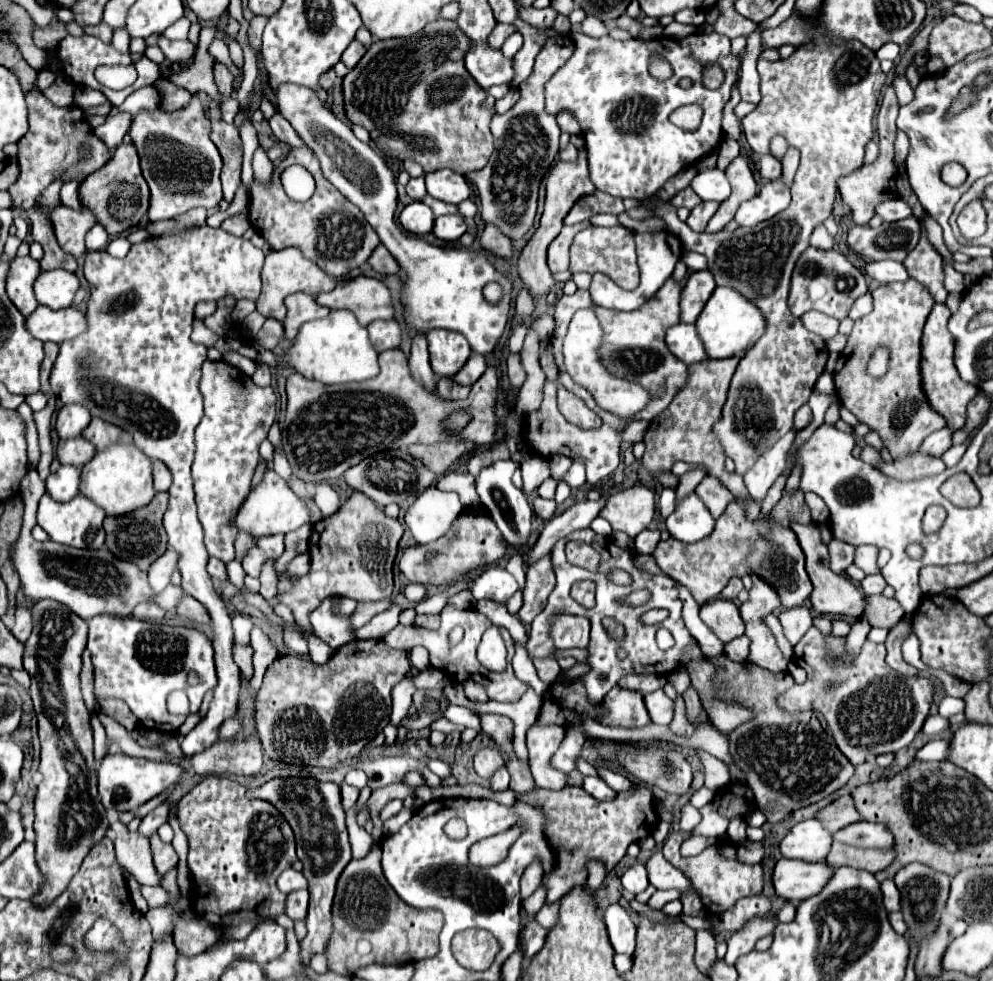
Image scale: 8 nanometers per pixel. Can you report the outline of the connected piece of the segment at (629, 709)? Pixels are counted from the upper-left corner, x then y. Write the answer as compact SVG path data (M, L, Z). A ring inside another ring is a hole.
M611 688L609 694L603 700L605 714L597 716L595 720L603 726L615 726L615 728L643 728L647 726L649 714L643 704L641 692L625 690L625 688Z

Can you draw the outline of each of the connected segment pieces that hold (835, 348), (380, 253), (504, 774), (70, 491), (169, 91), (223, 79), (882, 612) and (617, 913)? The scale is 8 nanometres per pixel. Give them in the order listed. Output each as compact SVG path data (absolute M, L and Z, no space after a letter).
M838 333L833 338L826 341L829 352L841 353L847 343L848 336Z
M379 244L379 246L375 248L373 256L369 258L369 264L371 264L373 270L377 270L377 272L381 272L381 274L397 274L397 272L401 270L399 264L397 264L397 260L389 254L389 250L387 250L383 244Z
M501 766L491 776L491 790L507 790L507 788L509 788L509 772L507 772L507 766Z
M61 466L55 474L51 474L45 480L47 494L51 494L59 502L67 502L67 500L71 500L73 496L79 494L79 480L81 480L79 468Z
M159 80L157 84L157 90L161 94L161 104L167 108L167 110L177 110L181 106L185 106L189 100L191 100L191 94L183 88L177 88L175 84L171 84L169 80Z
M215 62L215 82L217 82L221 94L229 96L233 92L233 74L231 74L227 64Z
M877 594L867 598L867 608L863 616L871 626L889 630L901 622L901 618L905 616L905 610L901 608L901 604L897 604L895 598L885 598L883 594Z
M609 904L603 914L603 922L607 926L607 934L609 934L609 940L615 952L633 956L635 946L637 946L635 924L631 920L631 914L625 910L625 906Z

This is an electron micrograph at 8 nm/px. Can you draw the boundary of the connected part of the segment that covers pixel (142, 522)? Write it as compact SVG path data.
M159 492L155 494L155 498L143 506L137 508L135 512L127 512L123 516L107 516L105 518L105 546L109 548L109 552L113 552L113 556L119 556L121 560L129 560L133 564L137 564L143 572L147 572L147 568L151 566L151 562L155 562L165 550L167 550L167 536L165 536L165 528L161 524L161 518L167 510L167 492Z

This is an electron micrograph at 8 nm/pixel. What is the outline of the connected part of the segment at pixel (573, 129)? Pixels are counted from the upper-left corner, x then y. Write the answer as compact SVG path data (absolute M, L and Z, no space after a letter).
M561 110L561 112L557 114L557 122L559 122L561 130L565 130L565 132L569 132L569 134L581 134L579 122L575 120L575 116L573 116L571 110Z

